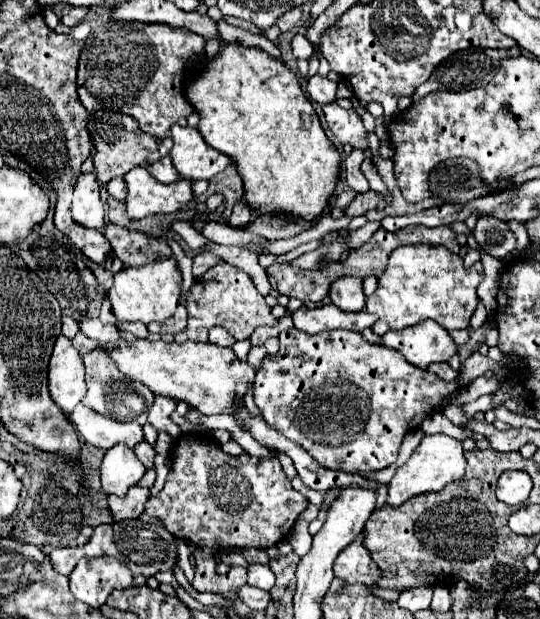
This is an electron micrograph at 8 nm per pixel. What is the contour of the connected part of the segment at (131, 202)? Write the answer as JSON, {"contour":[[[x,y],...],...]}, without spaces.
{"contour":[[[147,168],[129,170],[123,180],[127,182],[125,210],[131,220],[157,212],[183,210],[193,200],[191,182],[179,180],[177,184],[161,184],[147,172]]]}

